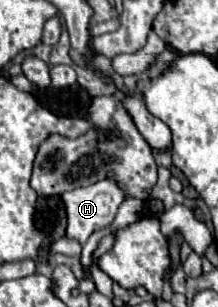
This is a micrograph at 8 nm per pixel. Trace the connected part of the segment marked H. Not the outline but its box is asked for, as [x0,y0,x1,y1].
[62,180,124,245]

